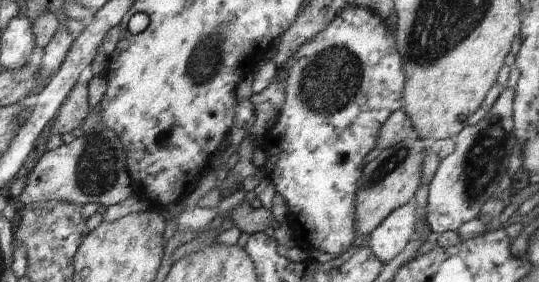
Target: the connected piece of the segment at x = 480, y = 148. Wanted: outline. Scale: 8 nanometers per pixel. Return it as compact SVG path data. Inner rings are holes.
M504 88L486 116L474 126L462 128L454 140L454 152L440 160L432 180L428 182L428 206L426 206L426 224L430 232L456 232L462 224L476 220L480 208L496 194L498 182L508 170L508 158L512 146L516 144L514 136L514 90Z

